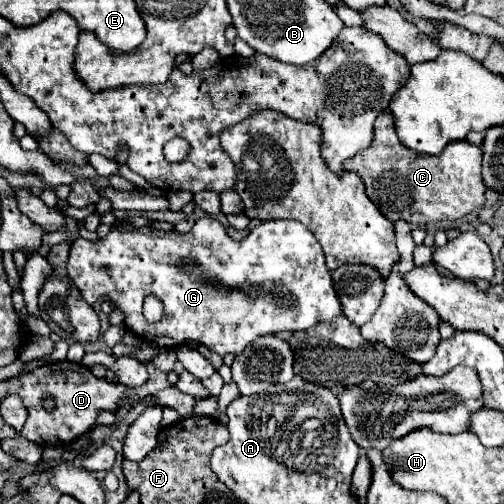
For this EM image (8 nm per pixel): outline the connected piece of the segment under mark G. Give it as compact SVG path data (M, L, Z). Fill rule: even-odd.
M210 216L196 220L194 228L186 234L176 230L166 232L150 226L134 228L130 224L114 224L104 240L93 243L79 237L70 245L68 274L80 288L86 302L93 305L102 296L110 296L116 308L126 314L126 326L140 338L154 342L160 348L172 348L194 340L218 352L220 356L228 352L238 356L262 334L308 330L320 322L330 322L342 316L342 304L334 290L324 250L312 232L296 220L264 222L242 240L230 238L226 226ZM148 294L154 294L164 302L164 316L158 324L150 324L142 314L142 300Z

